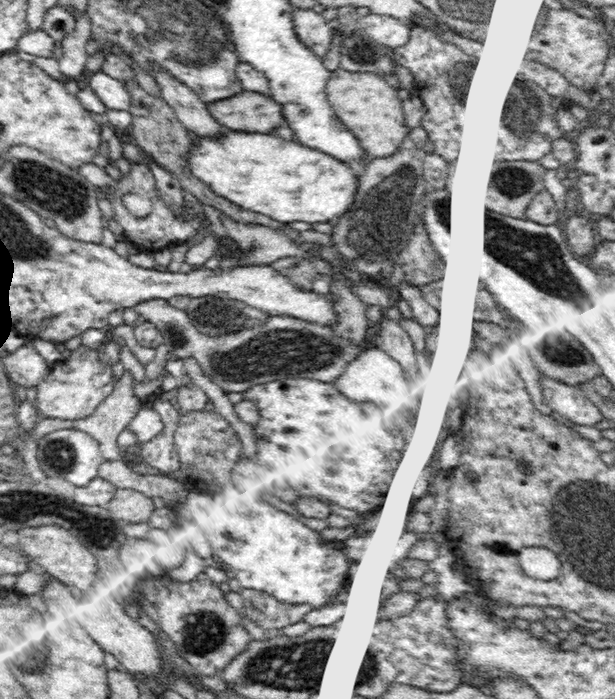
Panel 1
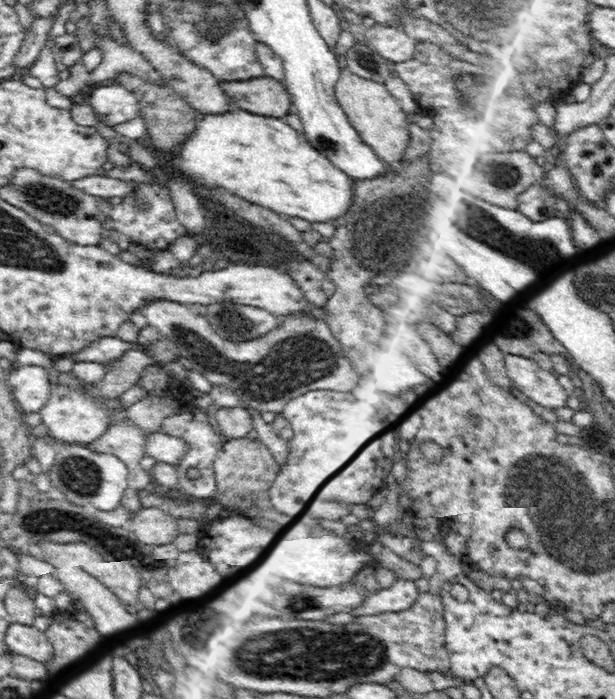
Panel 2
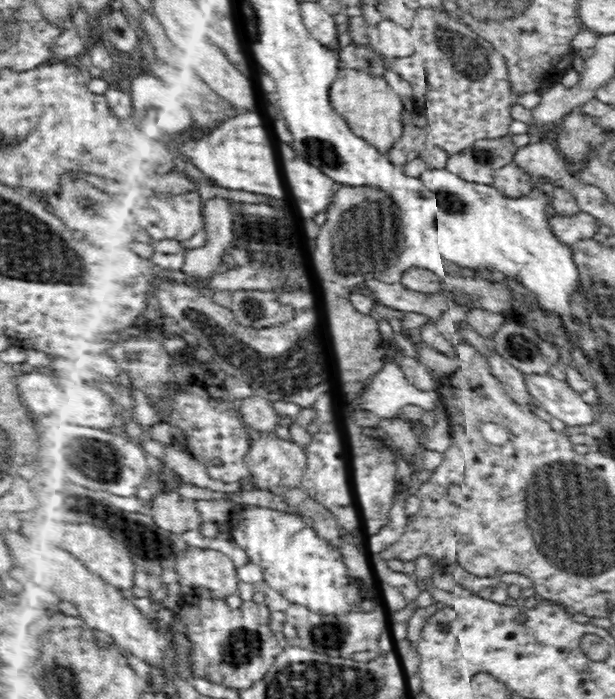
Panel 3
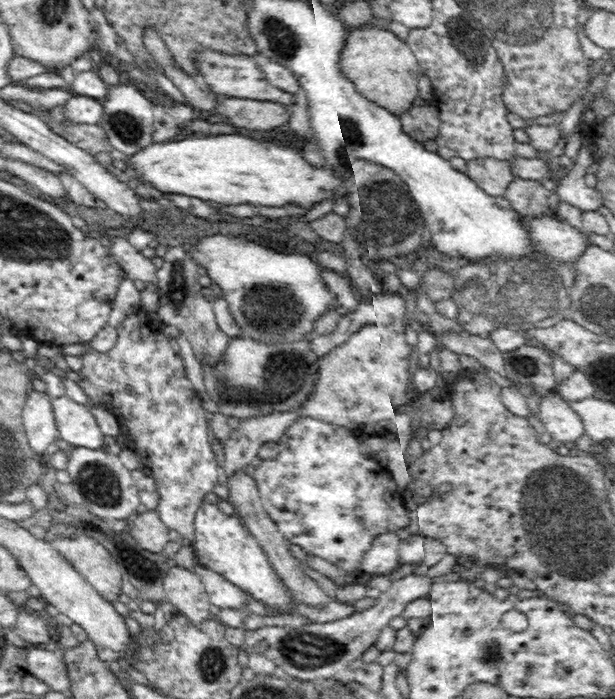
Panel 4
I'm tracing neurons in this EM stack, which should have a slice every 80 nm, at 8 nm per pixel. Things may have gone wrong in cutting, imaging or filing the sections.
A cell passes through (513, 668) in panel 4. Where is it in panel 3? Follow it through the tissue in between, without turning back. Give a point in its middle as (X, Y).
(535, 650)

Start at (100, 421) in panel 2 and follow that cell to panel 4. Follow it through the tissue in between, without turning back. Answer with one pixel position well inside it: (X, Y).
(75, 423)

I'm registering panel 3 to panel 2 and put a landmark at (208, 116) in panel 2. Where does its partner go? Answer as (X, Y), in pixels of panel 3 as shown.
(241, 117)

